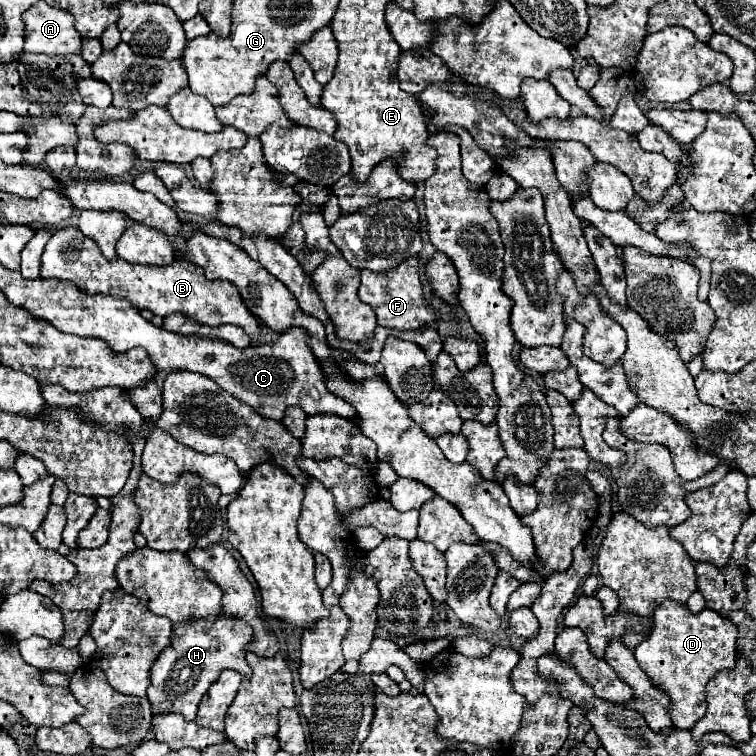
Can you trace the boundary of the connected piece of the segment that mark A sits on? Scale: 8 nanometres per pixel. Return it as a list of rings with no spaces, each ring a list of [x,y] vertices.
[[[38,1],[36,5],[32,5],[30,9],[24,11],[22,19],[26,23],[24,51],[44,53],[44,55],[80,55],[82,37],[74,29],[74,21],[72,21],[70,13],[56,9],[56,7],[50,7],[46,1]]]

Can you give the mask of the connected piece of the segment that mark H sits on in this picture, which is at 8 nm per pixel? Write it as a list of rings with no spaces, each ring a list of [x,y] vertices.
[[[222,613],[216,623],[190,621],[190,625],[174,625],[172,645],[162,651],[150,669],[150,687],[146,697],[152,705],[152,713],[180,713],[186,721],[192,721],[202,695],[218,679],[222,669],[236,669],[242,675],[250,675],[250,667],[244,659],[246,641],[250,641],[250,627],[240,621],[226,621]]]

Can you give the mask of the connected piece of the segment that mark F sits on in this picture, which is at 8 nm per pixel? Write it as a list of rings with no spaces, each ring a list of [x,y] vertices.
[[[408,257],[394,269],[374,273],[374,271],[360,271],[362,283],[358,287],[360,301],[368,303],[376,311],[378,325],[406,331],[406,329],[422,329],[424,325],[438,321],[438,311],[426,301],[422,285],[420,285],[420,259]]]

